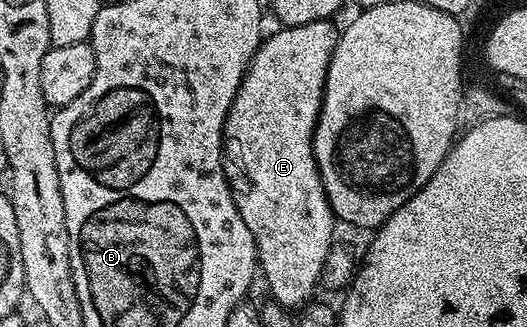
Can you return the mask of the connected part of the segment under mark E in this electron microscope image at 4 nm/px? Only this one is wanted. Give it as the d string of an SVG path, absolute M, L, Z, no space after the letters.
M327 19L310 21L310 25L283 26L280 31L267 36L248 63L248 72L244 75L242 85L230 105L230 113L224 122L224 175L228 179L228 187L232 191L234 205L238 209L238 213L242 213L242 221L246 221L246 229L250 229L250 233L256 242L258 267L262 272L262 279L264 275L265 281L268 282L268 291L272 294L269 296L285 309L293 309L292 307L296 307L295 309L303 308L315 296L312 294L318 291L322 265L326 261L329 249L334 246L332 234L335 233L336 227L338 228L338 220L332 213L332 206L326 197L324 186L320 180L320 170L316 164L314 145L312 144L312 138L316 132L316 118L320 116L320 103L324 99L326 73L338 38L338 27L335 27L334 24L335 22Z

